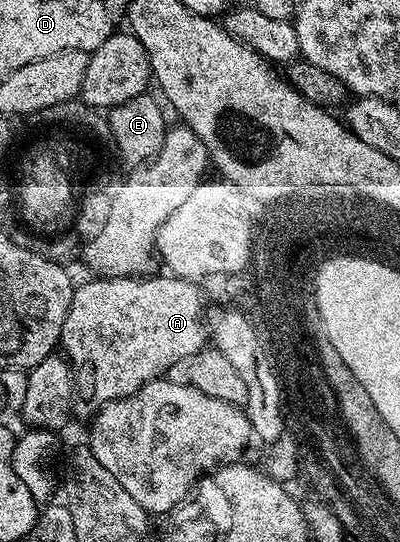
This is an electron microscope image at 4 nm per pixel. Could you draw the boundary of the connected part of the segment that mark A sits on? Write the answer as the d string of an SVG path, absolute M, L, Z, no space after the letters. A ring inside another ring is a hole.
M165 273L124 279L90 277L87 283L79 282L74 288L72 305L68 305L68 317L64 317L60 344L74 368L77 414L93 416L106 403L127 399L144 384L163 378L173 363L181 364L199 354L208 343L208 323L204 311L202 315L202 305L204 299L200 293L185 283L171 282Z

